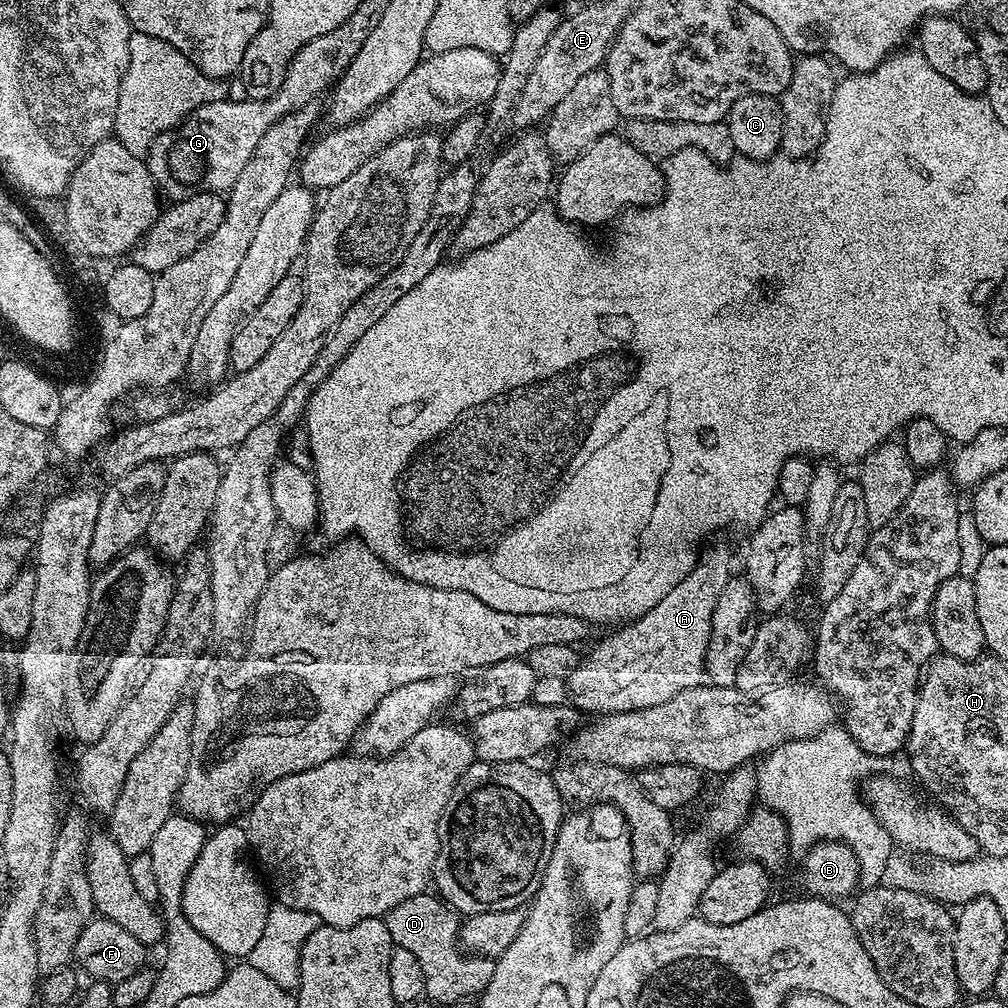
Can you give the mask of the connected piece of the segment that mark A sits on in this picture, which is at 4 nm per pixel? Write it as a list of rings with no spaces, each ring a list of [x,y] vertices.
[[[711,544],[701,551],[694,570],[686,574],[686,578],[682,578],[682,582],[678,582],[678,586],[674,586],[674,590],[670,590],[670,594],[666,594],[666,598],[662,598],[658,606],[646,610],[646,614],[642,614],[637,620],[609,631],[612,633],[568,673],[566,679],[571,707],[580,709],[584,714],[642,710],[659,706],[661,702],[670,702],[674,694],[682,694],[682,690],[697,688],[705,683],[704,663],[706,646],[710,646],[710,624],[714,622],[714,606],[718,606],[722,586],[726,586],[733,575],[731,550],[724,544]]]

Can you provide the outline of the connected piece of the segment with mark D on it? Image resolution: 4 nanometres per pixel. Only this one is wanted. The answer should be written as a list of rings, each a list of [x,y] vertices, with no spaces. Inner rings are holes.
[[[421,894],[414,898],[406,898],[406,902],[398,902],[382,917],[386,930],[390,930],[390,938],[395,947],[410,950],[414,958],[418,958],[418,966],[422,966],[424,979],[424,996],[432,999],[440,1006],[447,1006],[450,1002],[479,997],[481,992],[490,986],[490,978],[494,978],[495,959],[487,956],[473,956],[460,947],[461,917],[455,908],[449,906],[439,895]]]

